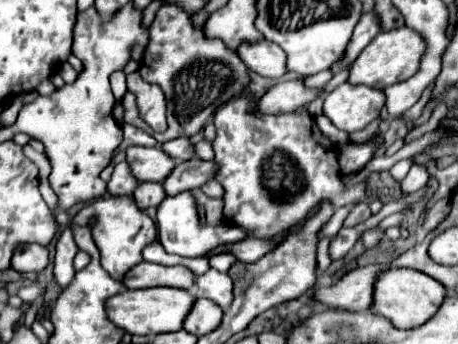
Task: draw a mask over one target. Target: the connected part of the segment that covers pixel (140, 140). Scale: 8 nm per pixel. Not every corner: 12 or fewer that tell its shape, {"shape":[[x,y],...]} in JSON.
{"shape":[[125,123],[123,141],[113,153],[131,145],[146,145],[146,132]]}

